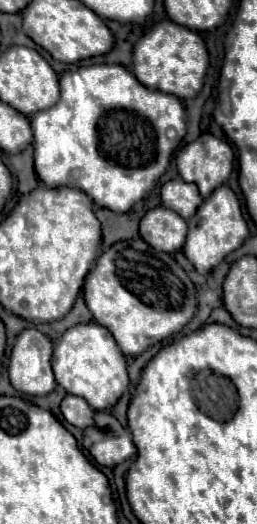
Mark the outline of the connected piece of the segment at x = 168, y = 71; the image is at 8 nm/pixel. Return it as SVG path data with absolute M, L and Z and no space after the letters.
M170 19L160 21L134 45L132 69L136 79L154 91L174 95L178 99L192 99L200 93L208 69L208 51L202 37Z

